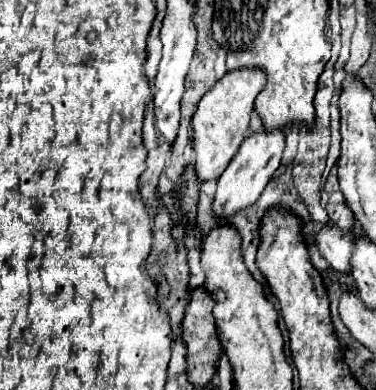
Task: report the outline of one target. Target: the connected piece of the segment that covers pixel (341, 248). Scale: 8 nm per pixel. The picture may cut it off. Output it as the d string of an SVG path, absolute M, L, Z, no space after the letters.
M324 226L318 232L316 248L330 262L330 266L342 274L350 274L350 250L354 248L354 238L338 226Z

